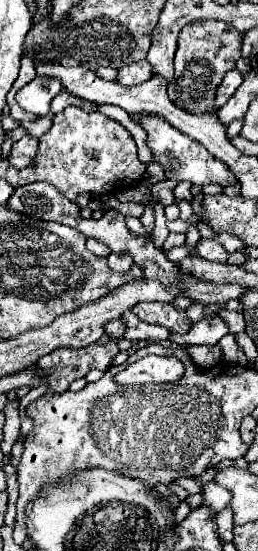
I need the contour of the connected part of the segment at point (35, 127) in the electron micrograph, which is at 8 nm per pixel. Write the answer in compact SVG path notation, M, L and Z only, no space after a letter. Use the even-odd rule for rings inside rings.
M49 113L49 115L45 115L45 117L39 117L37 121L25 121L25 123L21 123L23 125L23 129L27 129L27 133L29 135L43 135L45 131L47 131L47 127L51 127L51 119L53 119L53 113Z

